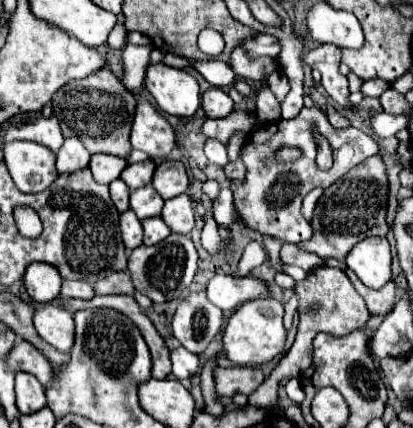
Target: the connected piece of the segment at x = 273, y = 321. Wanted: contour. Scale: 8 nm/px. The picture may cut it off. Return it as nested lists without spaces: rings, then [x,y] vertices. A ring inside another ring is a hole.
[[[257,298],[239,306],[223,328],[223,350],[227,358],[239,366],[261,366],[281,354],[287,338],[283,328],[283,310],[283,302],[275,298]]]

